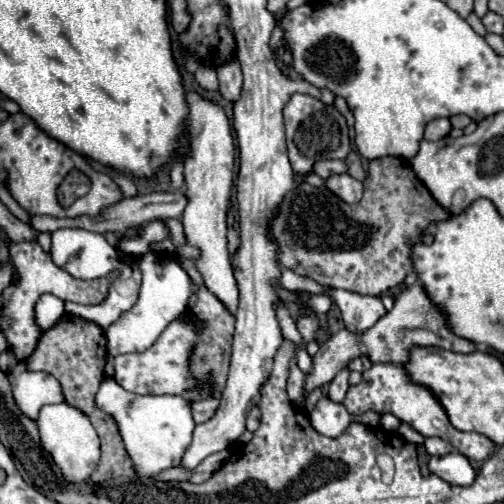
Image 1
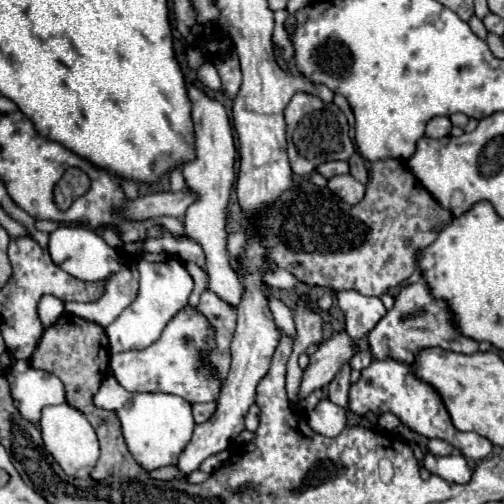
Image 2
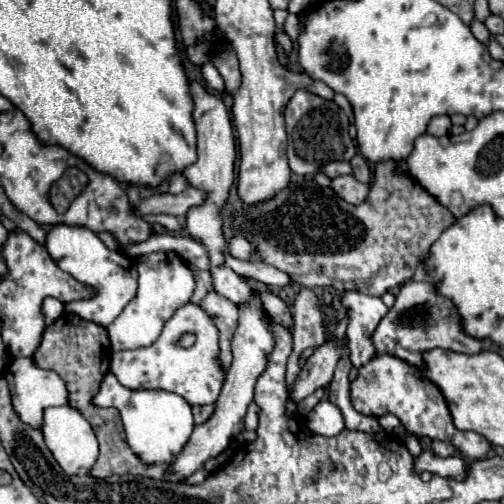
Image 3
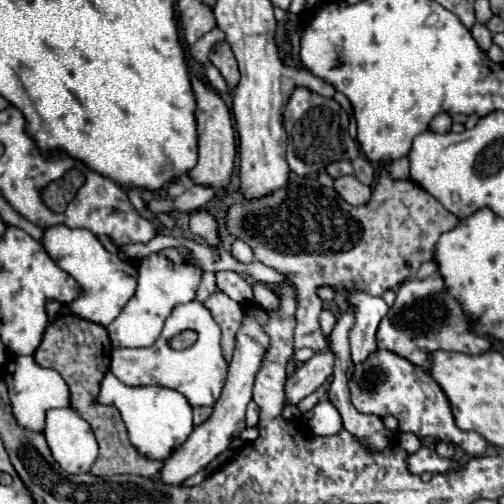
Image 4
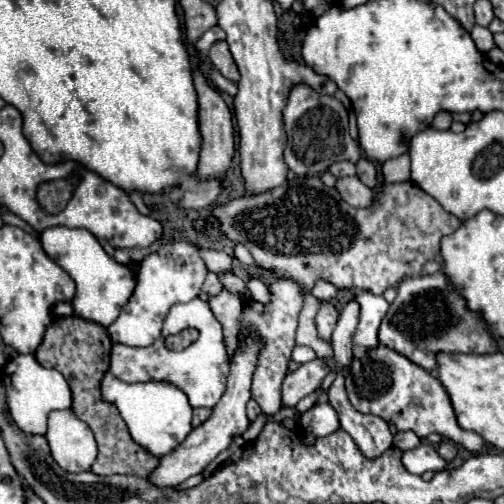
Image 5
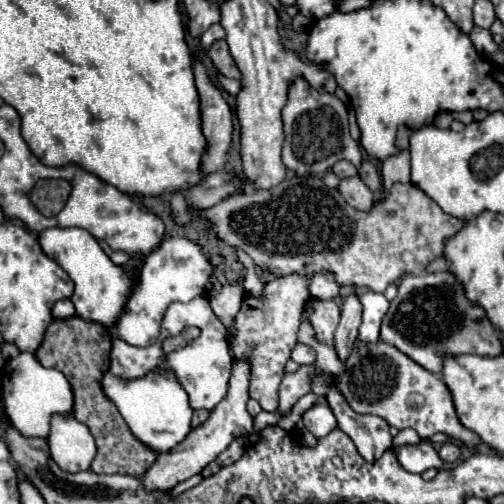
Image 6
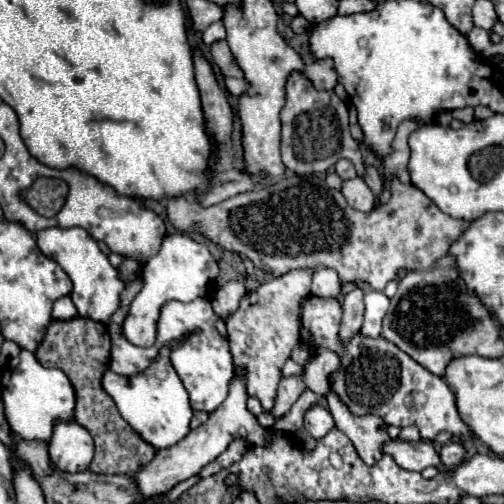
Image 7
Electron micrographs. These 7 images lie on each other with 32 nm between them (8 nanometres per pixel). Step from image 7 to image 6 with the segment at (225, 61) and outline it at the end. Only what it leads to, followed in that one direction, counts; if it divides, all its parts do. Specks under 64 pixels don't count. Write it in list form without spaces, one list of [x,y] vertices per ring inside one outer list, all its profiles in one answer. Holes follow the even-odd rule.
[[[218,40],[218,42],[214,42],[214,44],[210,46],[210,50],[208,50],[208,56],[212,58],[214,66],[218,68],[218,72],[220,72],[222,76],[240,80],[240,70],[236,68],[234,58],[232,58],[230,52],[228,52],[228,44],[226,44],[226,40]]]

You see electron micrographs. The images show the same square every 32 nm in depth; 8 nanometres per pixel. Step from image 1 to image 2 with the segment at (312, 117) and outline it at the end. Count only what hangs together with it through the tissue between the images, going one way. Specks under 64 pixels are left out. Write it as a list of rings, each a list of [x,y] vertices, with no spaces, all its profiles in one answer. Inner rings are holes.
[[[298,92],[284,108],[284,120],[288,136],[288,158],[294,174],[308,176],[322,162],[348,160],[354,154],[354,146],[348,136],[346,116],[334,104],[324,104],[316,96]]]

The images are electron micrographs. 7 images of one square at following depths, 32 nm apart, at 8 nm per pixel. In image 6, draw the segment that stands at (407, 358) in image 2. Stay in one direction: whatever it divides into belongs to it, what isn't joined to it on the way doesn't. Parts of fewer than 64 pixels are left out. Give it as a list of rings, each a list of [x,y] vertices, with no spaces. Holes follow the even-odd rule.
[[[446,270],[434,274],[404,276],[398,284],[398,294],[390,302],[390,310],[382,320],[380,340],[392,344],[428,372],[440,372],[440,356],[502,354],[502,342],[482,308],[470,304],[462,284]]]

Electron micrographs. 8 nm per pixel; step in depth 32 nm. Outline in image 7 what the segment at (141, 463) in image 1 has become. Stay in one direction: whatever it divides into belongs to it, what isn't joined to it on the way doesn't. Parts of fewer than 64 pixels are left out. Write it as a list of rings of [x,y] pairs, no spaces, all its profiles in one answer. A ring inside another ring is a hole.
[[[180,340],[167,343],[156,358],[156,364],[148,368],[148,372],[142,372],[140,376],[116,376],[112,370],[108,370],[102,378],[102,386],[108,392],[108,396],[118,406],[122,418],[132,426],[134,432],[142,436],[144,442],[152,444],[156,450],[164,450],[180,442],[190,432],[190,418],[192,408],[188,402],[188,392],[180,384],[180,378],[176,376],[172,364],[168,364],[170,350],[177,348]]]

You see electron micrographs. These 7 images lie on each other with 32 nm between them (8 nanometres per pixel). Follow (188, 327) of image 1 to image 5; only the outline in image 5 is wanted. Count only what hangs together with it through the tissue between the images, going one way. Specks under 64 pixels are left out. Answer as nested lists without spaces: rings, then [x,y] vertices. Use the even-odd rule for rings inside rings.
[[[194,298],[186,304],[174,304],[164,320],[162,336],[152,346],[130,348],[130,346],[122,346],[122,344],[114,344],[112,360],[110,360],[110,372],[116,378],[120,378],[122,382],[126,382],[126,384],[152,382],[152,380],[154,382],[172,382],[176,388],[180,388],[188,396],[188,402],[192,408],[216,406],[216,402],[222,398],[224,388],[226,388],[228,368],[230,368],[230,358],[228,358],[224,342],[222,342],[220,322],[212,316],[212,310],[200,298]],[[184,328],[196,328],[198,340],[180,352],[168,350],[164,344],[166,336],[178,334]]]

